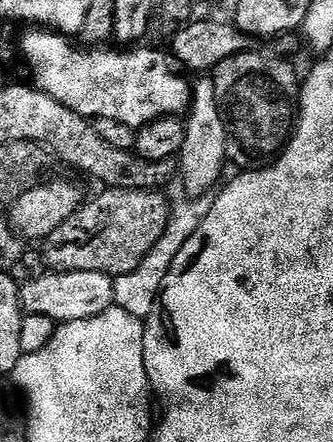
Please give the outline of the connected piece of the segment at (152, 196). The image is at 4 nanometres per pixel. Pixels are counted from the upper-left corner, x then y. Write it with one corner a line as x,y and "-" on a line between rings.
103,189
100,192
96,199
88,198
78,211
47,235
41,252
52,272
84,271
112,277
133,273
145,261
149,249
161,241
172,208
162,190

